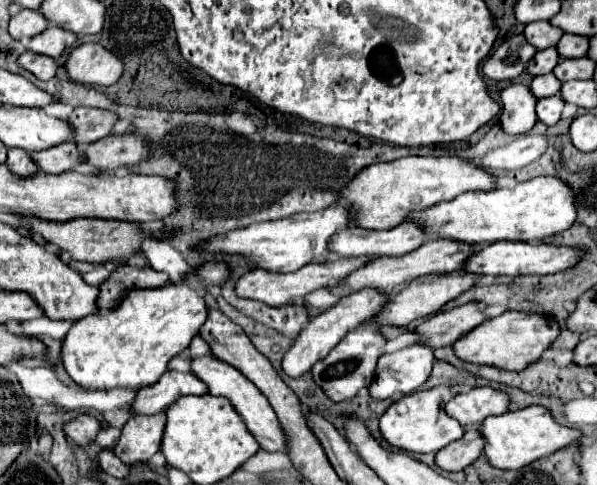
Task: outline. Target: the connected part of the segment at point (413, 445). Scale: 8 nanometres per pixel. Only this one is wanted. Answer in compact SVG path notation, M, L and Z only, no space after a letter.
M438 385L426 391L410 393L394 401L388 407L388 411L380 417L380 431L384 439L390 445L410 453L438 453L450 441L456 441L464 435L464 427L460 425L460 421L450 417L444 409L444 405L456 395L458 395L458 389L454 385Z

